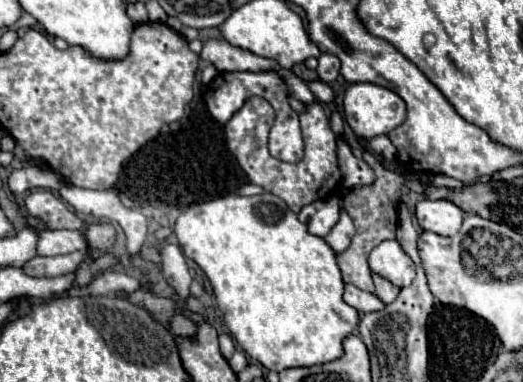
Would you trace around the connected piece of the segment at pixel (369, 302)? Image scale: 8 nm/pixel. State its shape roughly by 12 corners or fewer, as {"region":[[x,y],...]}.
{"region":[[346,285],[344,301],[360,313],[384,309],[374,293]]}

